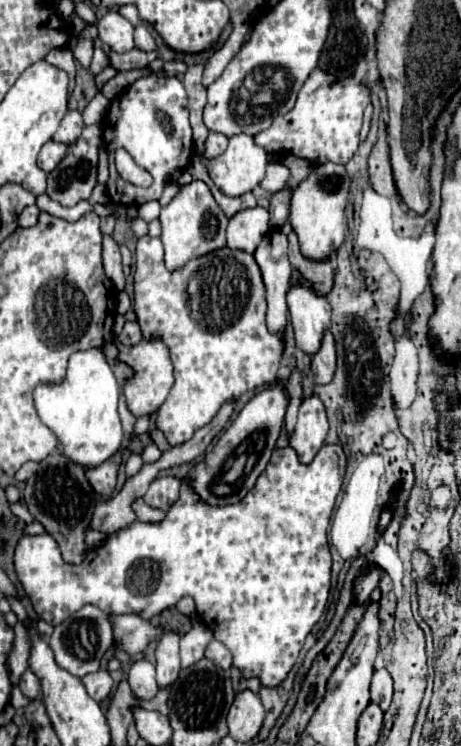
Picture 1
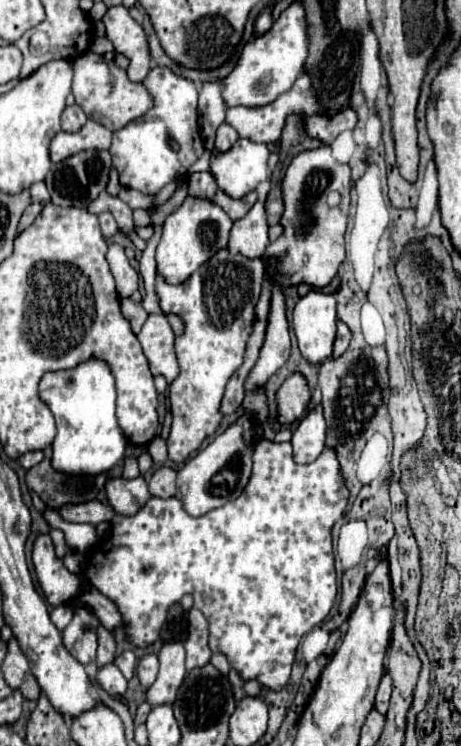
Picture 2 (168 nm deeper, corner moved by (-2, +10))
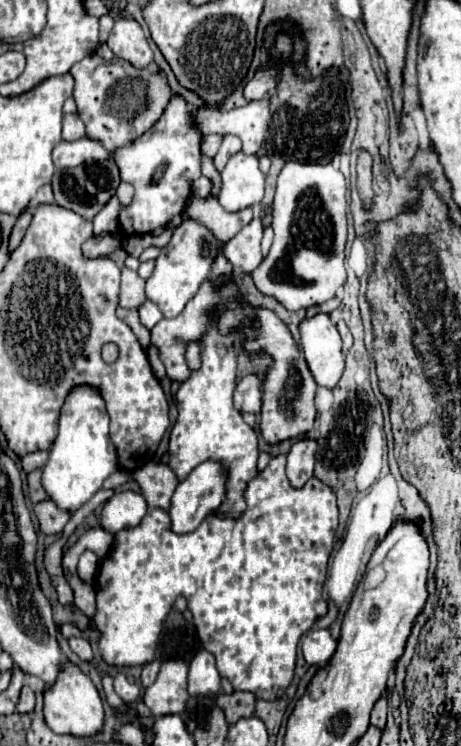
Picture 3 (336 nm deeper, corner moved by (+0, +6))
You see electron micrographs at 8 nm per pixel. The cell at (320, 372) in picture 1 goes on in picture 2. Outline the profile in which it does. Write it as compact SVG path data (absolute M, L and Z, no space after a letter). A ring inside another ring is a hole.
M338 320L338 336L336 336L336 342L334 342L334 358L338 358L338 356L342 356L344 354L344 350L348 348L348 344L350 344L350 338L352 338L352 334L350 334L350 328L342 322L342 320Z

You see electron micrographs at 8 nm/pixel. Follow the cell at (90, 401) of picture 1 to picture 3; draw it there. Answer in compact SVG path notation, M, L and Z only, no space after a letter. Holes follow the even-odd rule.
M74 386L64 404L58 424L58 436L50 448L50 458L42 472L42 486L48 496L64 510L78 510L118 468L116 446L108 436L106 402L94 386Z

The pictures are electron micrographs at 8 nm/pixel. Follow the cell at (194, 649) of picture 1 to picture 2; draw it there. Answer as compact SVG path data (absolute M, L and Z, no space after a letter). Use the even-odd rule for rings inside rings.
M192 608L188 612L190 618L190 634L188 640L184 642L186 646L186 670L202 668L202 664L208 664L212 658L212 650L208 648L208 620L206 616Z

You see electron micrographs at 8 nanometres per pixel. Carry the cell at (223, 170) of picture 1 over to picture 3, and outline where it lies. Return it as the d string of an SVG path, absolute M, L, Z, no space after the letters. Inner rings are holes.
M238 152L230 156L226 168L222 170L222 188L218 194L220 204L228 212L238 212L242 208L254 206L264 196L264 174L258 168L256 154Z

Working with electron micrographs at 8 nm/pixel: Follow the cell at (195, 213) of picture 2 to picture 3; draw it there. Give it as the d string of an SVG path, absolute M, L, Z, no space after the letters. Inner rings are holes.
M184 218L174 230L170 242L160 250L152 276L146 280L146 298L152 300L164 316L178 316L186 302L198 292L200 284L208 278L214 260L218 258L222 242L204 224L194 218Z

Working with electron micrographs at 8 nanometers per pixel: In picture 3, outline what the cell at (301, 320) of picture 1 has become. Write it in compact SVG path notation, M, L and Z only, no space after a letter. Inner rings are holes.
M316 314L312 318L304 318L298 330L300 350L308 362L314 380L324 388L336 386L344 372L344 356L340 334L330 316Z

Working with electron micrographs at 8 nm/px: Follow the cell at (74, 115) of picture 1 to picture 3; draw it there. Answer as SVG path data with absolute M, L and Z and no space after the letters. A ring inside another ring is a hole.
M66 114L64 116L64 128L62 128L62 138L64 140L78 140L84 138L84 122L80 120L78 114Z

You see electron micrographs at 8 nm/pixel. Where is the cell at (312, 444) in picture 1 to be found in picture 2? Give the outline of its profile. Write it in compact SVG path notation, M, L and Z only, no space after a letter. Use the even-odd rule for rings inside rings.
M318 406L304 416L300 426L292 434L294 462L296 464L314 462L324 450L324 438L326 438L326 422L322 416L322 408Z

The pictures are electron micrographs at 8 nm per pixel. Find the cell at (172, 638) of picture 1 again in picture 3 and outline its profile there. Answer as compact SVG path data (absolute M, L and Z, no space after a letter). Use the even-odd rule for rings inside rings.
M184 660L162 662L156 682L144 692L144 704L152 710L154 716L180 714L184 710L184 704L188 700L186 674L188 664Z

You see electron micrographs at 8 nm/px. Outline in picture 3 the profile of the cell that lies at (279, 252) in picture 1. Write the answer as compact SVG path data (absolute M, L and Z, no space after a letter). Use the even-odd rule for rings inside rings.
M246 374L238 380L234 390L236 410L258 414L262 408L262 378L260 374Z

